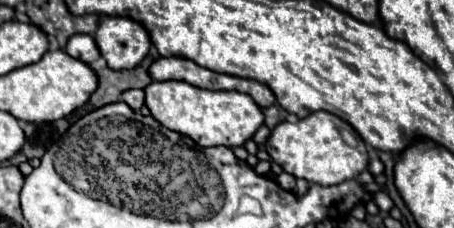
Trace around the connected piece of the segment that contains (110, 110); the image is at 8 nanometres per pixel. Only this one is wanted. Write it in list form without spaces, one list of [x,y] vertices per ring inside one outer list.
[[[114,102],[114,104],[108,104],[108,106],[102,106],[98,108],[96,112],[92,112],[92,122],[100,120],[100,118],[106,118],[106,116],[124,116],[124,118],[136,118],[136,111],[132,110],[128,104],[124,102]]]

